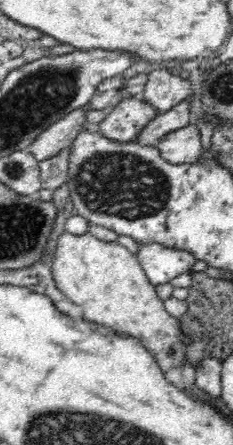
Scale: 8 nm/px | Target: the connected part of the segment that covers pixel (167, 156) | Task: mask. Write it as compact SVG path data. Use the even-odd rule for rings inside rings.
M194 122L170 132L156 147L162 158L171 164L198 162L203 153L200 130Z

